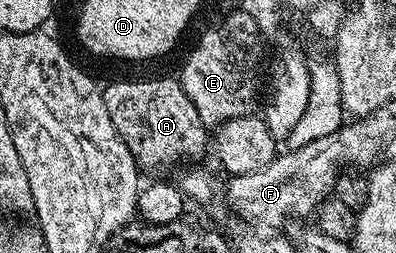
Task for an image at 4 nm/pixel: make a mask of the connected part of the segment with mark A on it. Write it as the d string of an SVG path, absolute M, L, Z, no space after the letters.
M177 77L114 82L111 86L103 85L101 89L112 124L131 150L139 171L170 170L173 166L181 167L201 159L198 157L206 150L208 128L200 120L196 107L192 100L188 100Z

